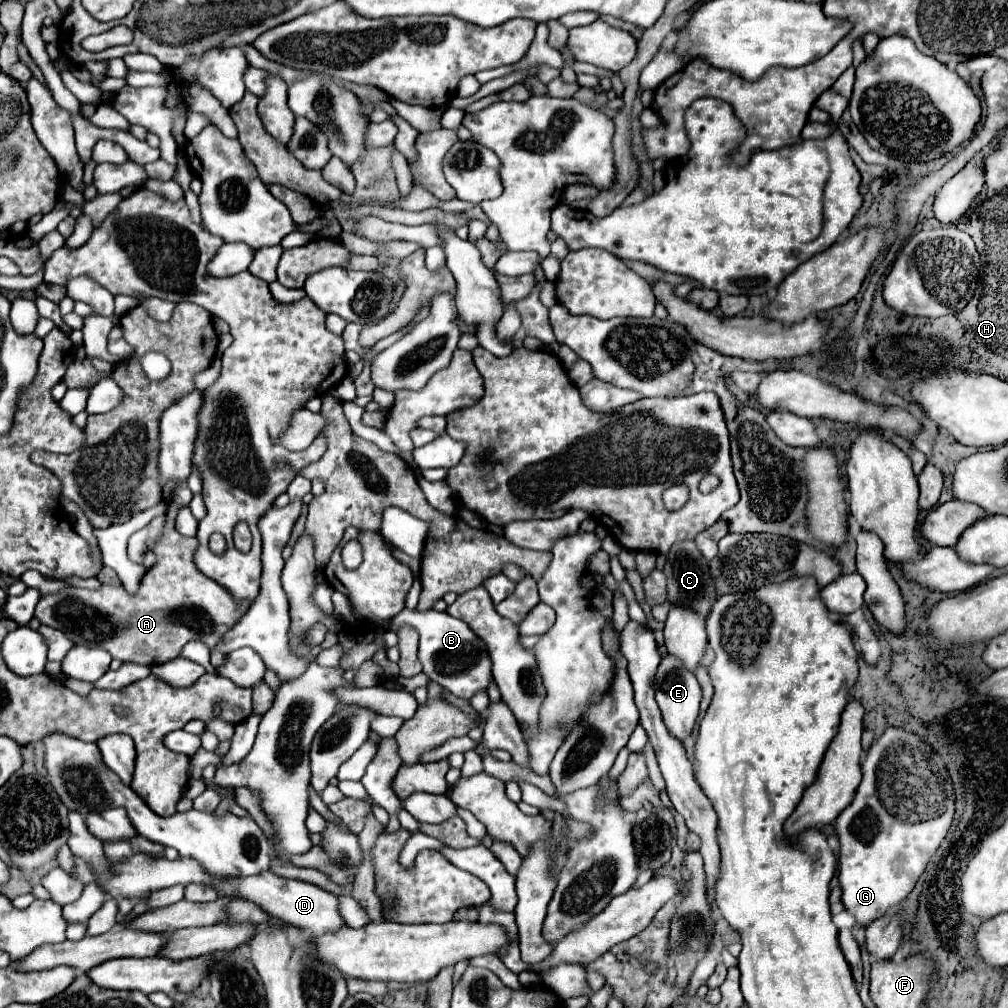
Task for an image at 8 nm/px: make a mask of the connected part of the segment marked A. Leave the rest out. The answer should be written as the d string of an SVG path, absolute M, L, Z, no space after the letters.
M181 482L173 490L167 504L165 530L151 546L157 564L145 572L135 594L129 594L121 584L101 584L97 590L69 586L61 590L61 594L47 594L39 600L35 608L39 622L71 636L69 640L73 644L103 648L121 662L145 666L165 664L177 658L189 640L201 640L209 648L215 648L219 638L239 622L249 604L239 604L223 586L195 568L193 552L197 548L197 538L185 538L175 530L175 516L191 498L193 494L187 482Z

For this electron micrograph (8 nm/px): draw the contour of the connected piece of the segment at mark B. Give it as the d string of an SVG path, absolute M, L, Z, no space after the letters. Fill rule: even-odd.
M405 608L391 620L391 630L399 630L399 626L413 626L419 632L419 660L423 664L423 672L429 680L439 682L453 696L469 700L477 690L483 690L491 682L491 660L483 640L459 618L449 616L447 612L419 612Z

